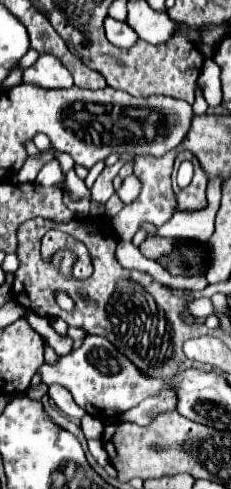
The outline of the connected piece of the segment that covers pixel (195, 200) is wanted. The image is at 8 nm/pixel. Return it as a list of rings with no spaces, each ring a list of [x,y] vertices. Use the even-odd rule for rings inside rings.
[[[179,152],[177,154],[177,162],[181,160],[191,160],[195,164],[195,176],[193,182],[187,188],[179,188],[177,184],[173,184],[173,192],[177,196],[177,206],[175,212],[197,212],[197,210],[205,210],[207,208],[207,200],[205,200],[205,186],[207,186],[207,174],[203,174],[199,160],[189,154],[189,152]]]

